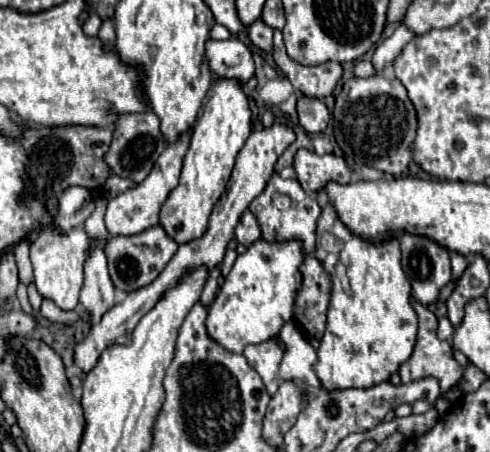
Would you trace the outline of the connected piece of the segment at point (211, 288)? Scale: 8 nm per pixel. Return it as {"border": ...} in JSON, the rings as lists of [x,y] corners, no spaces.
{"border":[[[219,264],[210,272],[210,276],[200,296],[200,302],[204,306],[209,306],[216,296],[219,287],[217,279],[221,274],[221,268],[222,268],[222,264]]]}

